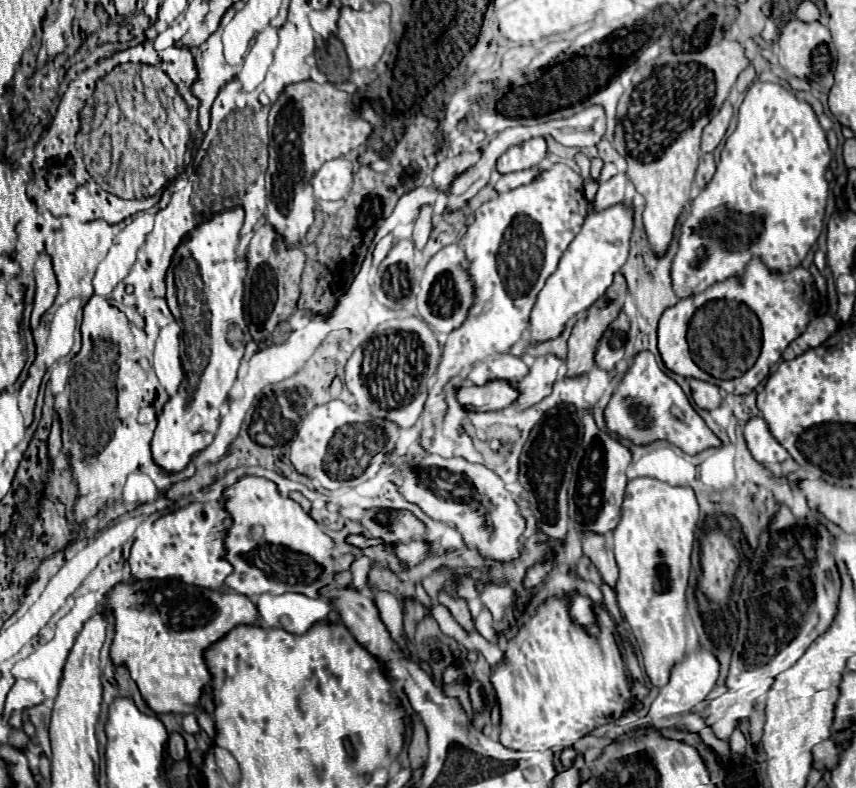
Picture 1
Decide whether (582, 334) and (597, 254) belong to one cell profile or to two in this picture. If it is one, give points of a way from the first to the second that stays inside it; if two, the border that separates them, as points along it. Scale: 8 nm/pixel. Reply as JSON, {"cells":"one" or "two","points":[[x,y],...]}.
{"cells":"two","points":[[574,320],[578,315],[587,311],[601,296],[605,295],[607,288],[613,283],[614,275],[620,271]]}

